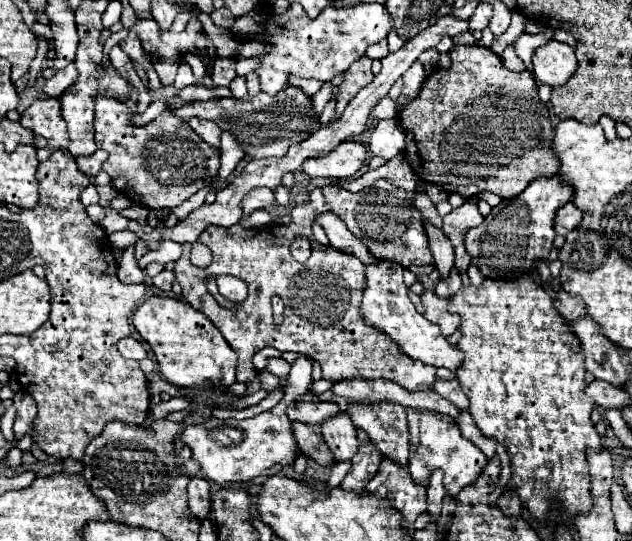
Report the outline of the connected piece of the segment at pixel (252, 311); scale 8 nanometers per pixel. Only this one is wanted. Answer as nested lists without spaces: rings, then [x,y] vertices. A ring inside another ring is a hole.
[[[321,189],[311,191],[309,203],[299,203],[291,211],[289,225],[271,225],[271,227],[207,227],[199,235],[199,243],[207,245],[213,253],[213,263],[205,269],[193,267],[189,261],[191,245],[183,245],[183,253],[175,263],[175,277],[183,289],[183,299],[205,313],[213,325],[225,335],[231,349],[237,353],[237,381],[251,383],[257,375],[253,367],[253,355],[271,345],[279,351],[295,351],[299,355],[311,357],[323,369],[323,379],[341,381],[341,379],[389,379],[401,385],[407,391],[425,391],[435,381],[435,367],[429,367],[421,361],[409,359],[401,347],[389,339],[389,335],[365,323],[361,315],[361,299],[365,291],[365,267],[353,255],[341,253],[333,247],[323,247],[313,239],[311,225],[313,219],[331,211],[327,207]],[[295,235],[307,235],[311,239],[313,251],[307,263],[297,263],[291,257],[289,245]],[[219,275],[233,275],[247,283],[245,301],[235,307],[219,305],[213,295],[207,291],[205,281]],[[279,295],[285,303],[283,323],[273,323],[271,297]]]

